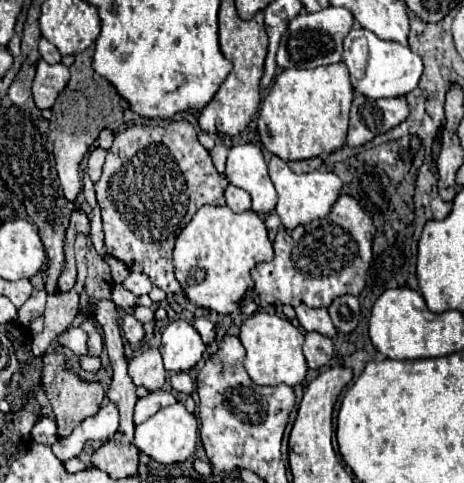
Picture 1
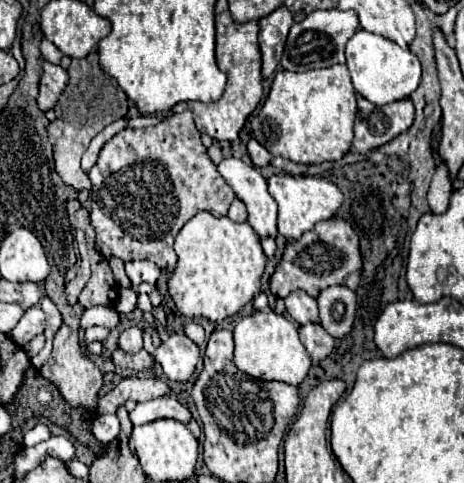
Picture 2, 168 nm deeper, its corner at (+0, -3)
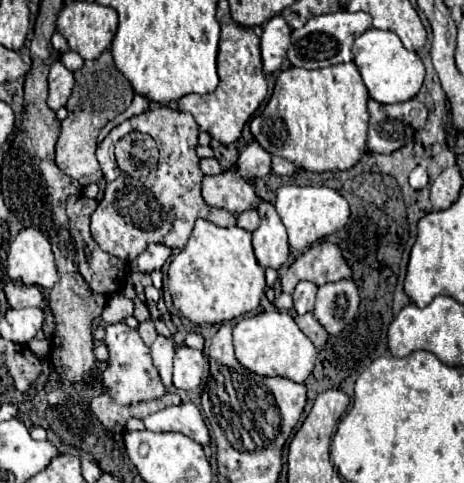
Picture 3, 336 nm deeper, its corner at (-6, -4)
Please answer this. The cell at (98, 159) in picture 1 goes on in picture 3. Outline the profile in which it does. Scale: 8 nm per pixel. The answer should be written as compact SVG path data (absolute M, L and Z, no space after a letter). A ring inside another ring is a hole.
M135 94L133 101L131 102L131 106L123 112L123 114L119 114L115 120L111 120L103 130L101 130L101 134L99 134L99 142L115 128L115 126L119 126L121 122L125 122L125 120L129 120L131 116L137 116L137 114L141 114L141 112L145 112L149 108L149 98L147 96L141 96L141 94Z

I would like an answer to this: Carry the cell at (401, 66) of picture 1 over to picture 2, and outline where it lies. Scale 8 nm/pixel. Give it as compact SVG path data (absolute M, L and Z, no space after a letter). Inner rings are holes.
M359 29L349 39L345 57L355 91L373 105L381 107L399 99L407 99L421 83L421 63L409 49L401 49L397 47L397 43L381 35L373 35L365 29Z

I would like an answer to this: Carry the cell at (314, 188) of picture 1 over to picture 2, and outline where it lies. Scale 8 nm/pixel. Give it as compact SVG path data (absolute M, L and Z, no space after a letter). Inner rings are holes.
M273 173L269 179L269 193L279 205L279 233L289 241L299 239L317 221L331 219L343 203L343 193L335 183L323 177L311 177L311 175L293 177L287 173Z

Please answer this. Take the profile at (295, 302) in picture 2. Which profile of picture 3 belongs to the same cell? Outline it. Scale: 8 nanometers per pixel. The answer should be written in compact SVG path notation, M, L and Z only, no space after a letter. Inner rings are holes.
M299 282L293 290L293 304L297 314L305 314L311 312L315 306L315 296L317 296L317 286L311 282Z

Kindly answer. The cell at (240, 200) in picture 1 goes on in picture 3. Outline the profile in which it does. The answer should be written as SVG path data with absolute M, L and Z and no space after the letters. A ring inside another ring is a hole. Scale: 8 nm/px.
M247 210L247 212L237 216L237 226L253 232L255 228L259 228L259 220L261 220L261 216L259 216L257 210Z

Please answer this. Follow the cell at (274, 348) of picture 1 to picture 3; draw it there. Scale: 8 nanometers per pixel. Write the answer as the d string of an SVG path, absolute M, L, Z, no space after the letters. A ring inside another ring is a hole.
M261 312L251 318L241 318L233 326L233 346L235 358L251 372L259 376L283 376L293 382L305 382L313 372L317 360L317 348L301 332L295 320L287 312Z

